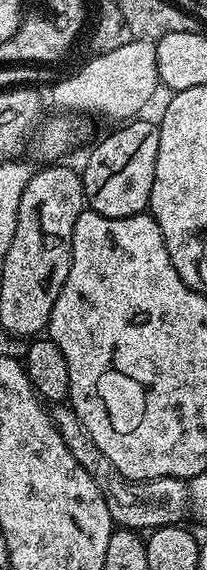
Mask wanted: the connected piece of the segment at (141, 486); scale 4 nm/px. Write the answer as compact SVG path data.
M56 402L51 405L50 411L58 434L62 434L62 442L66 442L66 450L74 454L78 466L82 466L82 470L86 470L86 474L94 478L98 490L102 490L102 498L106 498L106 510L110 510L113 525L147 534L154 528L180 524L183 516L189 515L188 486L185 481L173 476L149 480L126 478L113 466L110 458L106 458L106 454L98 450L94 438L90 438L90 433L86 431L86 426L82 426L73 408L67 403Z

